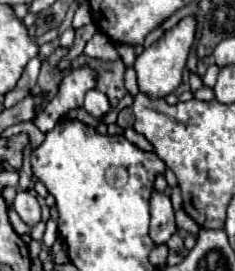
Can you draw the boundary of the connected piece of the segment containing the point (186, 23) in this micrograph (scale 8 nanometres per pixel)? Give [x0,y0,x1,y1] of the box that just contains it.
[135,16,195,100]

